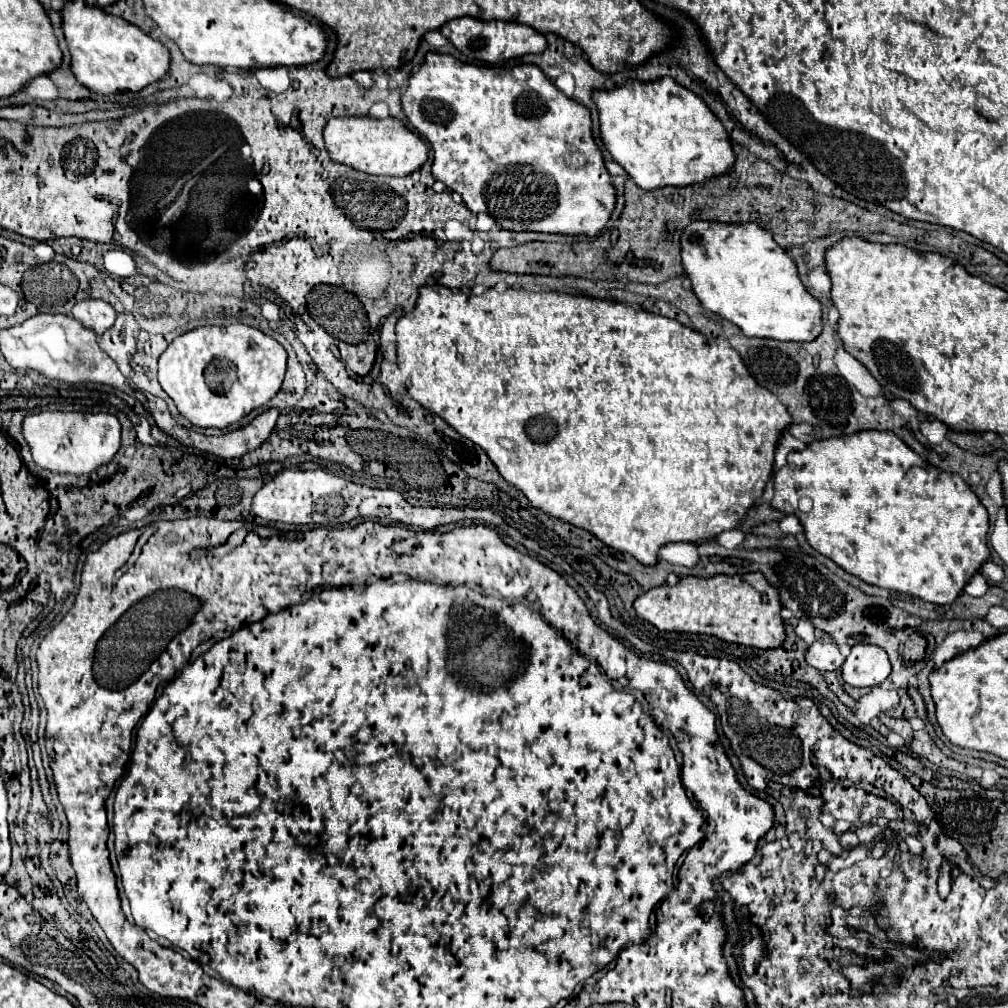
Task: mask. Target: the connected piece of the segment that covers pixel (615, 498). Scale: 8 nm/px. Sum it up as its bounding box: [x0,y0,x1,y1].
[397,284,791,566]

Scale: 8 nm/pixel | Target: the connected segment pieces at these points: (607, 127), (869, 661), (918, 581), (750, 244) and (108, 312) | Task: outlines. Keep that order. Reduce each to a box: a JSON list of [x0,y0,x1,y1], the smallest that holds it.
[[593,76,735,190],[841,644,891,686],[771,430,989,604],[681,220,821,342],[73,300,115,336]]

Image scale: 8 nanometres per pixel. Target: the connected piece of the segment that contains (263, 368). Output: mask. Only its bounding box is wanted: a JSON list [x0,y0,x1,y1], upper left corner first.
[159,324,287,428]

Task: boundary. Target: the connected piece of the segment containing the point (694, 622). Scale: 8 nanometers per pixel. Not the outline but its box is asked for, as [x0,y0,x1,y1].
[633,572,785,650]

